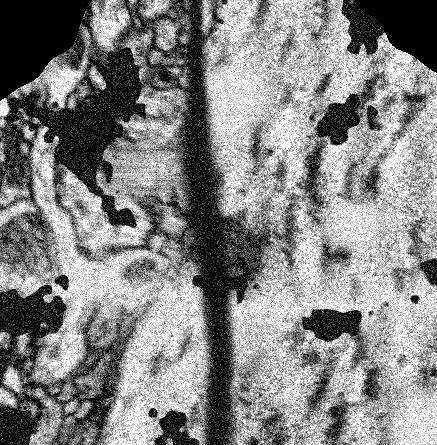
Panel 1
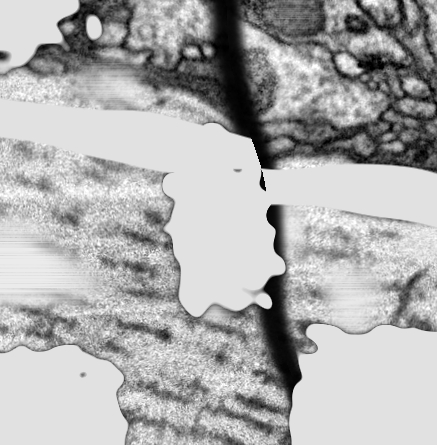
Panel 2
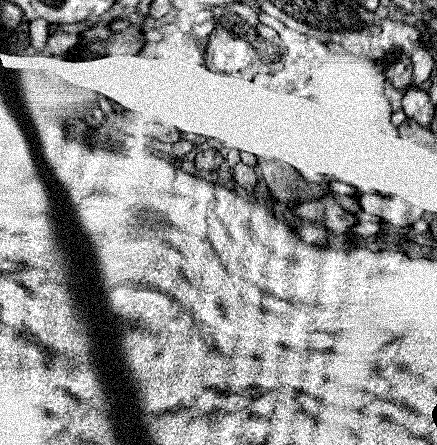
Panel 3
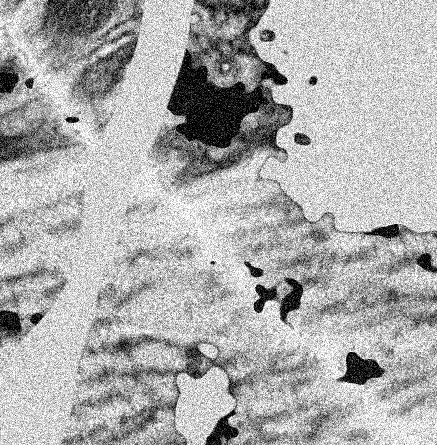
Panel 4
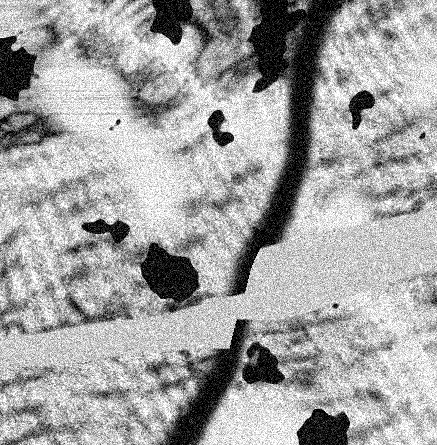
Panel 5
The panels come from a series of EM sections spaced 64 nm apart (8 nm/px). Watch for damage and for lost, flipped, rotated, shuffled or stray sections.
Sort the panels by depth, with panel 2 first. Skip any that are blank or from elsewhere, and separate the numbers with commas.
2, 1, 3, 4, 5

